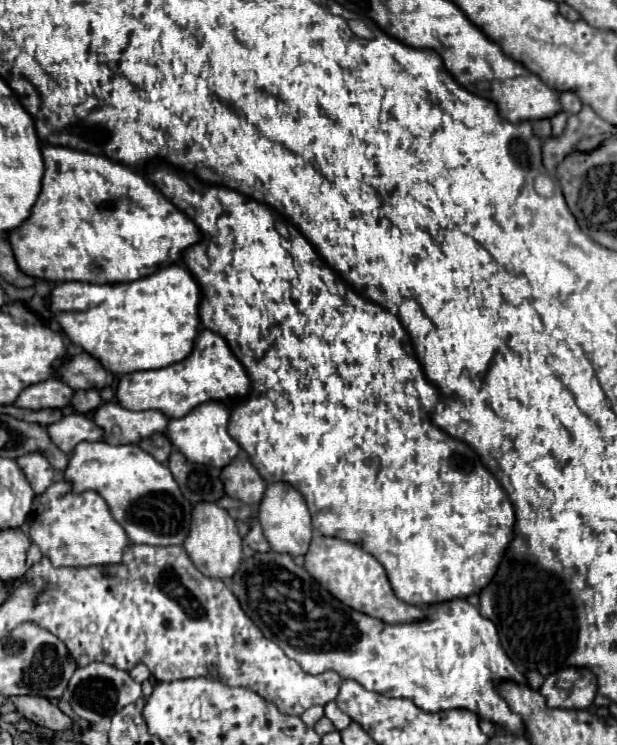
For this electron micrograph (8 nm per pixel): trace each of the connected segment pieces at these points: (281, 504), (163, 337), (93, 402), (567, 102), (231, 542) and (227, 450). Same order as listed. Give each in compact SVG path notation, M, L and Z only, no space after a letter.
M272 483L266 489L266 495L258 507L258 521L264 529L266 539L272 545L272 551L276 553L288 553L292 557L306 555L314 529L312 529L312 517L304 503L304 497L288 483Z
M170 265L130 283L58 283L52 291L52 311L62 331L74 345L80 345L84 351L100 359L102 365L114 375L124 375L142 369L168 367L186 359L192 353L192 343L198 335L200 299L200 285L196 283L196 279L192 279L192 273L184 265Z
M86 389L86 391L76 391L74 399L72 399L72 407L78 413L92 413L96 411L96 407L102 405L100 399L100 391L98 389Z
M570 91L560 93L560 103L562 103L562 109L564 109L568 115L576 115L576 113L582 109L582 101L580 101L574 93L570 93Z
M198 503L192 511L192 527L190 535L184 541L184 549L188 551L196 569L212 579L232 579L244 561L242 555L242 537L238 535L236 521L228 515L226 509L218 507L216 503Z
M208 401L192 409L188 415L180 419L170 419L166 435L170 437L172 445L180 449L188 461L192 463L204 463L216 469L224 469L232 459L240 455L240 445L228 435L228 411L230 407L226 403Z

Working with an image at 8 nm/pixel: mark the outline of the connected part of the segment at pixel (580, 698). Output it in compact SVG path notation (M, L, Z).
M568 667L548 675L540 693L546 697L548 707L586 709L592 705L596 689L596 675L590 669Z

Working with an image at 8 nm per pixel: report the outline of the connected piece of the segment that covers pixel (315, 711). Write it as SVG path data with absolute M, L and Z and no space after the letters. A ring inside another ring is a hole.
M314 705L314 707L310 707L302 713L302 721L306 723L308 729L312 729L322 717L324 717L324 707L322 705Z

